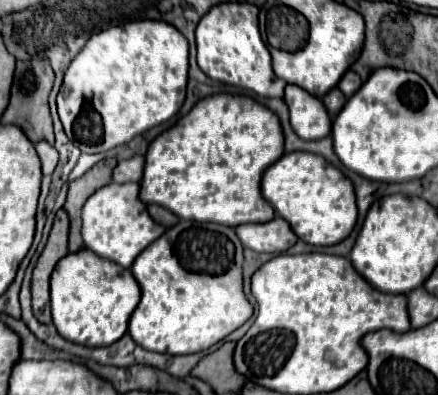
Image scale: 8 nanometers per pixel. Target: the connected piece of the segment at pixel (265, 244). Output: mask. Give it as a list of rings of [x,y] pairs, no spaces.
[[[275,217],[267,223],[239,225],[235,227],[235,233],[241,239],[243,247],[257,253],[283,253],[297,243],[297,235],[281,217]]]

